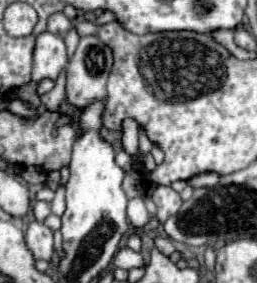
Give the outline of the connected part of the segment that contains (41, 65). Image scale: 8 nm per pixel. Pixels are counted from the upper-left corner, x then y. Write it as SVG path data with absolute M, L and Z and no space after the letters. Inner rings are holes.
M41 32L35 38L33 48L33 80L35 82L43 78L55 80L65 66L67 66L67 48L63 38L53 36L51 32Z

